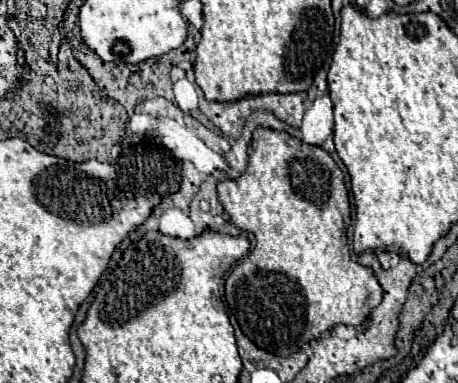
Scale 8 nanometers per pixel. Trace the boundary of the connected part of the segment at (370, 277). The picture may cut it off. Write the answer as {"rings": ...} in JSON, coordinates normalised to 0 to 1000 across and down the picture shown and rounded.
{"rings":[[[561,332],[552,342],[552,363],[544,373],[544,431],[539,441],[531,446],[526,462],[517,467],[487,467],[478,473],[474,483],[474,504],[478,504],[478,525],[487,535],[487,546],[500,556],[504,577],[526,593],[526,598],[539,598],[539,603],[552,603],[557,608],[557,645],[544,655],[544,666],[535,676],[526,676],[517,687],[517,697],[504,708],[504,718],[496,723],[491,734],[491,775],[496,775],[496,791],[500,791],[500,807],[513,817],[531,869],[561,896],[561,906],[570,911],[583,911],[600,927],[640,927],[644,916],[653,916],[662,901],[670,901],[679,885],[692,885],[701,869],[718,864],[723,854],[749,843],[749,849],[793,849],[797,833],[806,828],[806,817],[832,791],[836,781],[836,755],[823,734],[823,718],[814,713],[810,697],[766,676],[766,655],[762,655],[762,640],[758,640],[758,593],[762,593],[762,509],[758,509],[758,493],[753,493],[753,473],[749,473],[749,452],[745,441],[736,436],[736,426],[727,420],[727,410],[705,394],[705,384],[692,384],[692,379],[675,379],[675,373],[662,373],[644,358],[635,358],[631,347],[622,342],[600,342],[600,337],[583,337],[583,332]]]}

